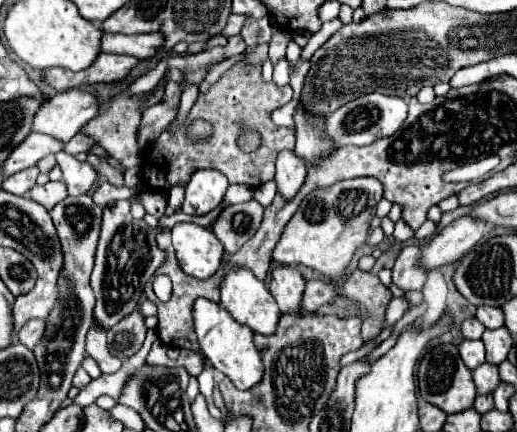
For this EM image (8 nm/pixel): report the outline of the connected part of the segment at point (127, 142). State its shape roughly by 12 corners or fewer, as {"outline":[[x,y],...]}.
{"outline":[[117,96],[81,128],[125,166],[136,187],[141,96]]}

